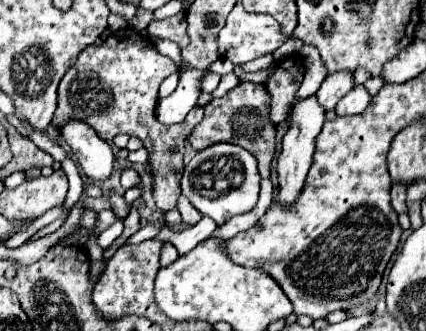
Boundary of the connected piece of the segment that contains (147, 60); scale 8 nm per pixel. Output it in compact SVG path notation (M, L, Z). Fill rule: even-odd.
M126 27L122 33L110 35L102 45L88 45L70 71L62 77L58 87L58 109L52 119L54 125L66 119L86 121L102 139L110 141L110 133L128 133L142 139L150 151L150 169L154 173L154 201L160 211L176 209L180 191L180 179L184 171L182 147L190 131L204 117L204 108L195 107L182 123L164 125L156 119L154 107L158 99L160 83L176 71L172 59L158 53L154 43L138 31Z

